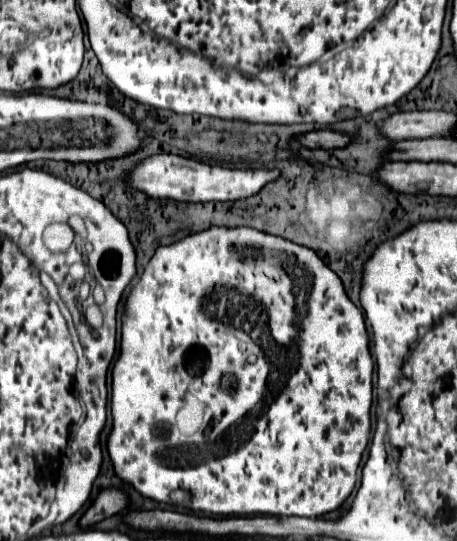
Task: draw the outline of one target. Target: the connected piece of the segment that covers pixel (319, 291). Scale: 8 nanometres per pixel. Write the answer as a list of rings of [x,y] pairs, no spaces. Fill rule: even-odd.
[[[210,226],[208,230],[202,230],[198,234],[190,234],[186,236],[184,240],[178,240],[176,244],[170,244],[170,246],[160,246],[156,250],[156,254],[150,258],[148,266],[144,268],[142,276],[140,276],[140,282],[130,290],[128,298],[126,298],[126,304],[124,304],[124,316],[122,316],[122,340],[120,340],[120,354],[114,362],[114,368],[112,368],[112,406],[110,406],[110,412],[112,412],[112,430],[108,434],[108,442],[106,442],[106,448],[108,448],[108,454],[110,454],[110,460],[112,460],[112,466],[114,466],[114,472],[116,476],[130,484],[136,492],[140,492],[144,498],[152,498],[156,502],[168,502],[168,496],[172,490],[176,488],[182,488],[186,492],[190,492],[192,500],[190,500],[190,508],[196,510],[196,512],[208,512],[210,516],[214,514],[266,514],[266,516],[306,516],[306,518],[318,518],[318,516],[324,516],[336,508],[340,508],[344,504],[344,500],[352,494],[352,490],[356,488],[356,482],[358,482],[358,466],[360,466],[360,460],[362,460],[362,454],[368,446],[368,440],[370,440],[370,430],[372,430],[372,424],[370,424],[370,408],[372,408],[372,374],[374,374],[374,360],[372,360],[372,354],[370,354],[370,340],[368,340],[368,330],[366,330],[366,324],[364,324],[364,316],[362,316],[362,310],[358,306],[352,304],[352,300],[346,296],[344,292],[344,286],[342,286],[342,280],[338,278],[338,274],[334,270],[330,270],[322,258],[306,248],[306,246],[300,246],[296,242],[290,242],[286,238],[280,238],[280,236],[272,236],[272,234],[266,234],[266,232],[260,232],[256,228],[248,228],[248,226],[236,226],[236,228],[226,228],[226,226]],[[224,376],[232,376],[234,382],[228,384],[230,388],[224,388],[222,386],[222,378]],[[192,394],[194,398],[202,400],[204,402],[204,420],[202,420],[202,426],[196,434],[192,436],[186,436],[180,432],[180,428],[176,428],[176,414],[178,410],[184,406],[186,402],[186,396]]]

